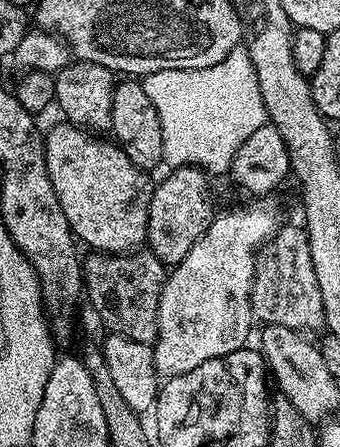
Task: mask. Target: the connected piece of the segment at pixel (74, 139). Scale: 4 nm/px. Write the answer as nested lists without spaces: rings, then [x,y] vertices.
[[[60,121],[49,132],[44,132],[45,168],[49,180],[63,209],[63,217],[67,217],[69,228],[82,244],[93,247],[97,253],[129,253],[145,243],[145,226],[149,212],[149,196],[151,182],[144,170],[136,167],[127,157],[124,149],[116,142],[102,137],[86,128],[70,121]]]

